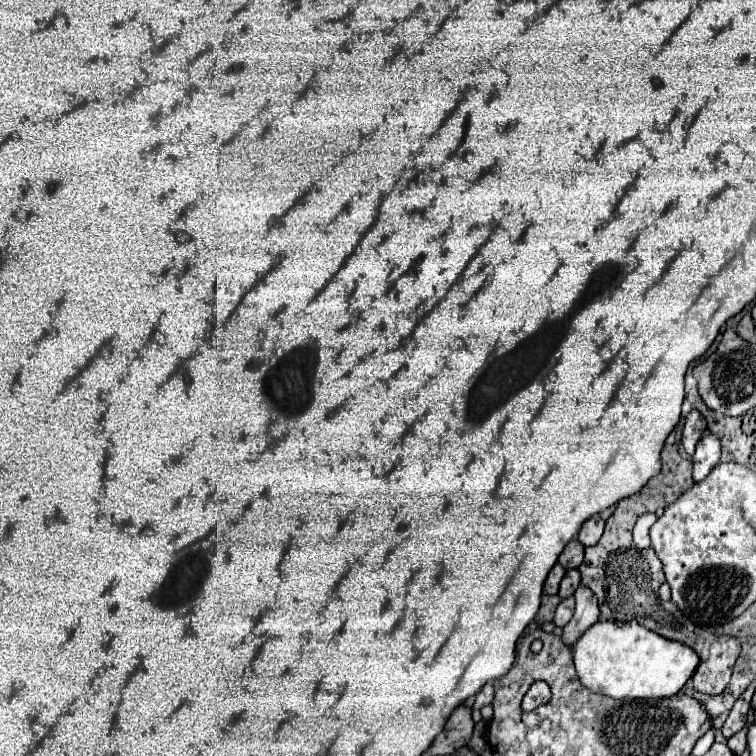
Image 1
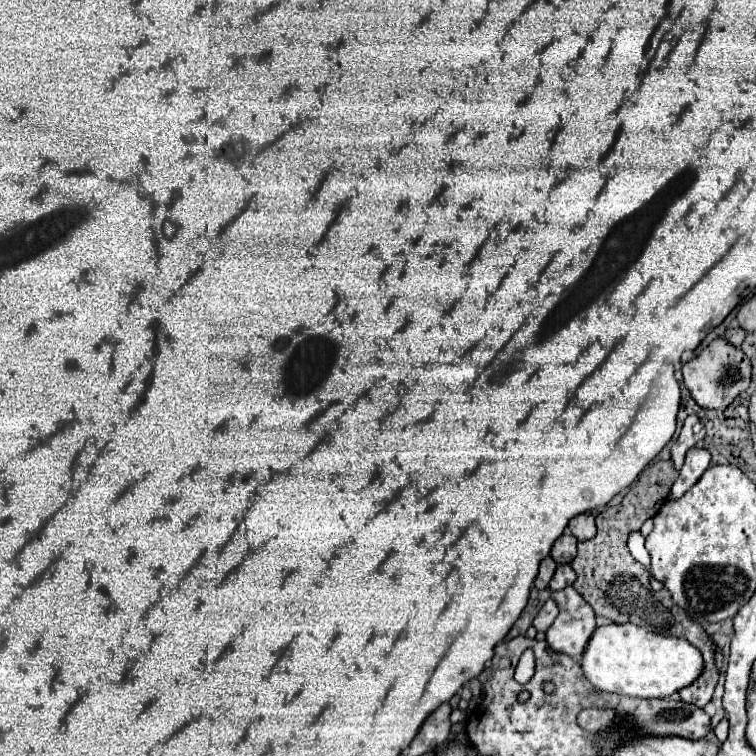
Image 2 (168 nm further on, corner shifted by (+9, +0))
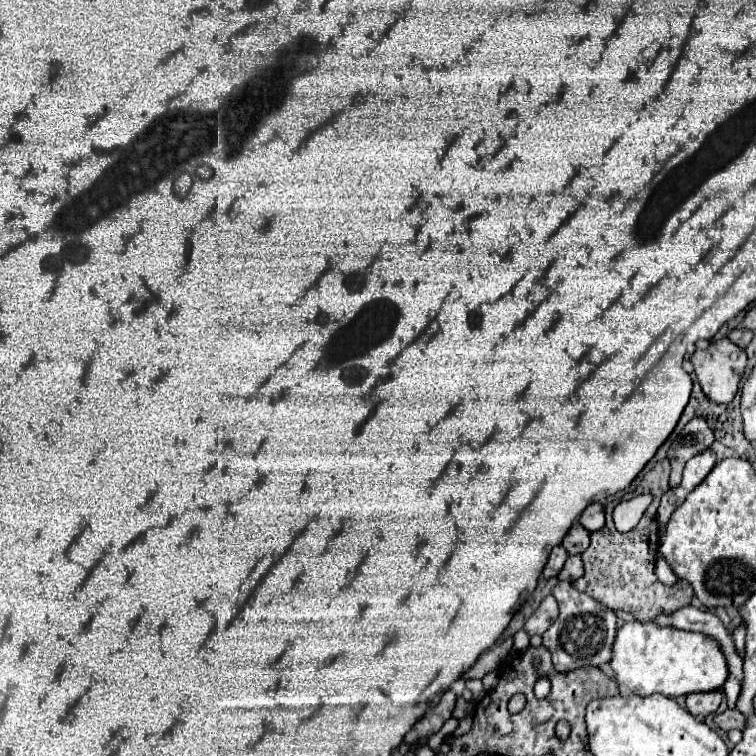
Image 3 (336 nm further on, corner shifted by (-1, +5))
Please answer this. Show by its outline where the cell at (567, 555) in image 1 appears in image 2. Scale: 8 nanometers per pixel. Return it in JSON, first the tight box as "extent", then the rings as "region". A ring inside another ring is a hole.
{"extent":[550,533,578,565],"region":[[[564,533],[564,535],[556,541],[556,545],[552,547],[550,557],[552,557],[558,565],[570,563],[570,561],[576,557],[576,543],[578,543],[578,541],[574,539],[574,535]]]}

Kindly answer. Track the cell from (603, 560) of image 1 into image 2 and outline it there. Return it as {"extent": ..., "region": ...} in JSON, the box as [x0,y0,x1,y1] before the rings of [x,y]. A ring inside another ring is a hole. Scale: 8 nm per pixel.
{"extent":[570,459,718,707],"region":[[[656,459],[640,473],[636,483],[630,485],[628,493],[624,495],[624,499],[618,505],[606,507],[606,511],[602,511],[596,517],[598,533],[588,541],[578,543],[578,555],[570,563],[576,571],[576,575],[578,575],[572,587],[590,603],[590,607],[594,609],[596,615],[608,617],[614,623],[634,623],[642,629],[648,629],[648,631],[654,631],[654,633],[660,633],[660,635],[684,637],[696,649],[700,649],[700,653],[704,657],[702,675],[690,687],[684,687],[680,691],[680,697],[682,697],[684,703],[694,703],[696,707],[704,707],[710,701],[710,697],[714,693],[714,687],[718,683],[718,669],[716,669],[716,663],[714,663],[716,643],[702,629],[702,625],[694,623],[686,615],[686,611],[682,611],[680,607],[676,607],[672,603],[670,593],[666,589],[652,591],[642,581],[642,577],[650,575],[650,573],[644,571],[644,565],[638,563],[626,547],[628,535],[632,531],[638,531],[642,527],[642,523],[650,517],[654,517],[658,513],[658,509],[666,503],[676,477],[678,477],[678,471],[674,469],[672,461]]]}

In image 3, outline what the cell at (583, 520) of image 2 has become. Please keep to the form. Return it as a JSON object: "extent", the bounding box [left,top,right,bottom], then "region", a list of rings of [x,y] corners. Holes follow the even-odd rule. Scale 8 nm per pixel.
{"extent":[578,502,604,532],"region":[[[600,502],[590,504],[590,506],[580,514],[578,522],[580,522],[586,530],[590,530],[590,532],[600,530],[600,528],[604,526],[604,506],[602,506]]]}

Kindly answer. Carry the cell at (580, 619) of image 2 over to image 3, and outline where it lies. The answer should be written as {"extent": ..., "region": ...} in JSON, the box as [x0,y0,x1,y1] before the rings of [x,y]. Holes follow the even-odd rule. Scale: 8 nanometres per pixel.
{"extent":[544,582,616,672],"region":[[[558,582],[552,590],[552,596],[558,600],[560,614],[556,622],[544,632],[544,646],[552,654],[552,662],[558,672],[570,672],[582,666],[602,666],[612,660],[612,642],[616,638],[616,614],[604,604],[596,602],[584,592],[578,592],[570,582]]]}

